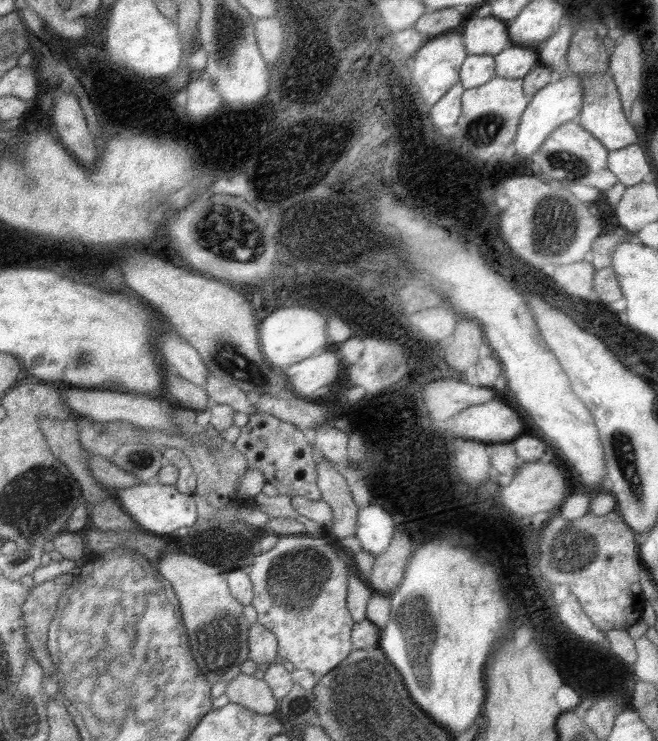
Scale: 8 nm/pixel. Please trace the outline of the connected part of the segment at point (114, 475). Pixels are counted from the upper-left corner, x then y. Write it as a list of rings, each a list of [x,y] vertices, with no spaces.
[[[89,452],[89,470],[93,474],[93,478],[97,478],[107,490],[117,490],[117,488],[131,488],[131,486],[137,486],[137,484],[145,484],[139,476],[135,474],[129,474],[121,468],[117,468],[111,460],[103,458],[103,456],[97,456],[93,452]]]

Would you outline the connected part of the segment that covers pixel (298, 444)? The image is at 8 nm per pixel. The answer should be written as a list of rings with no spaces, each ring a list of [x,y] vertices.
[[[253,414],[249,416],[247,424],[241,426],[235,450],[245,456],[249,470],[263,472],[265,482],[271,484],[277,494],[285,494],[289,498],[303,496],[309,500],[321,500],[317,490],[317,458],[313,454],[313,446],[307,444],[295,424],[281,422],[271,414]]]

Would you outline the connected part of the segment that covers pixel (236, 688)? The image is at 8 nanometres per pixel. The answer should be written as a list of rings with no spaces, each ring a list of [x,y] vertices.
[[[239,674],[227,684],[225,698],[229,704],[243,706],[249,712],[261,716],[271,716],[277,708],[277,700],[273,698],[273,692],[267,688],[267,684],[263,680],[257,680],[253,676],[243,676],[243,674]]]

